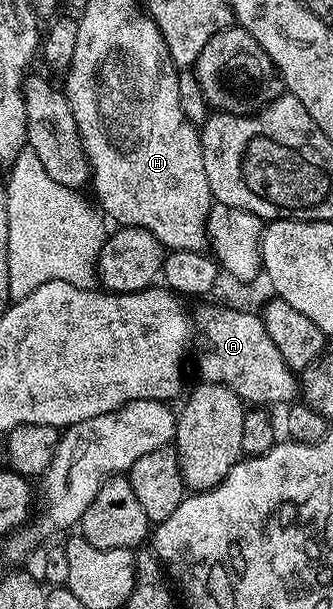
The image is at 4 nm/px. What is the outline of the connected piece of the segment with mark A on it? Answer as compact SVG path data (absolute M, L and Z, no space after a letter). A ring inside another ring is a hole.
M206 305L199 311L198 317L196 313L196 341L198 337L198 378L199 382L207 381L213 385L226 385L240 400L250 407L271 407L270 405L279 405L285 407L295 400L300 393L300 381L296 376L295 370L288 367L288 363L284 363L284 359L280 359L280 351L276 351L276 345L272 343L272 339L268 339L268 331L262 323L261 316L257 312L245 313L242 309L221 309L218 305Z

